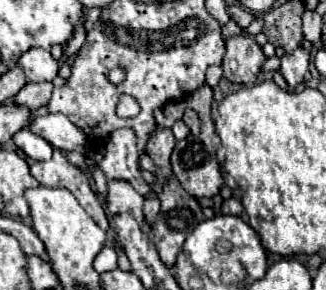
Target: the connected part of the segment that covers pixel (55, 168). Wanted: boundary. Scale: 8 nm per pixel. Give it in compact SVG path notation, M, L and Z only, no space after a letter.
M54 149L50 161L38 161L30 165L32 177L36 177L44 187L64 187L68 189L78 203L86 209L86 213L102 227L102 231L108 231L108 219L102 209L100 199L92 191L92 179L88 173L78 171L74 165L68 163L66 155L60 150Z

